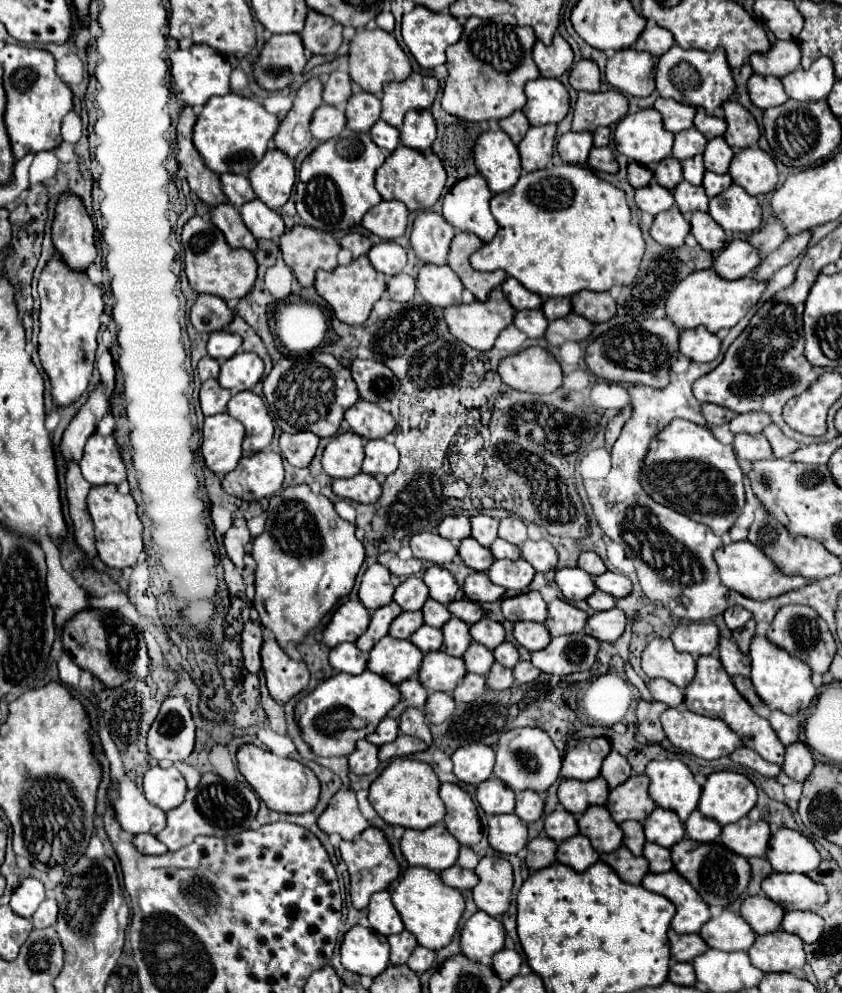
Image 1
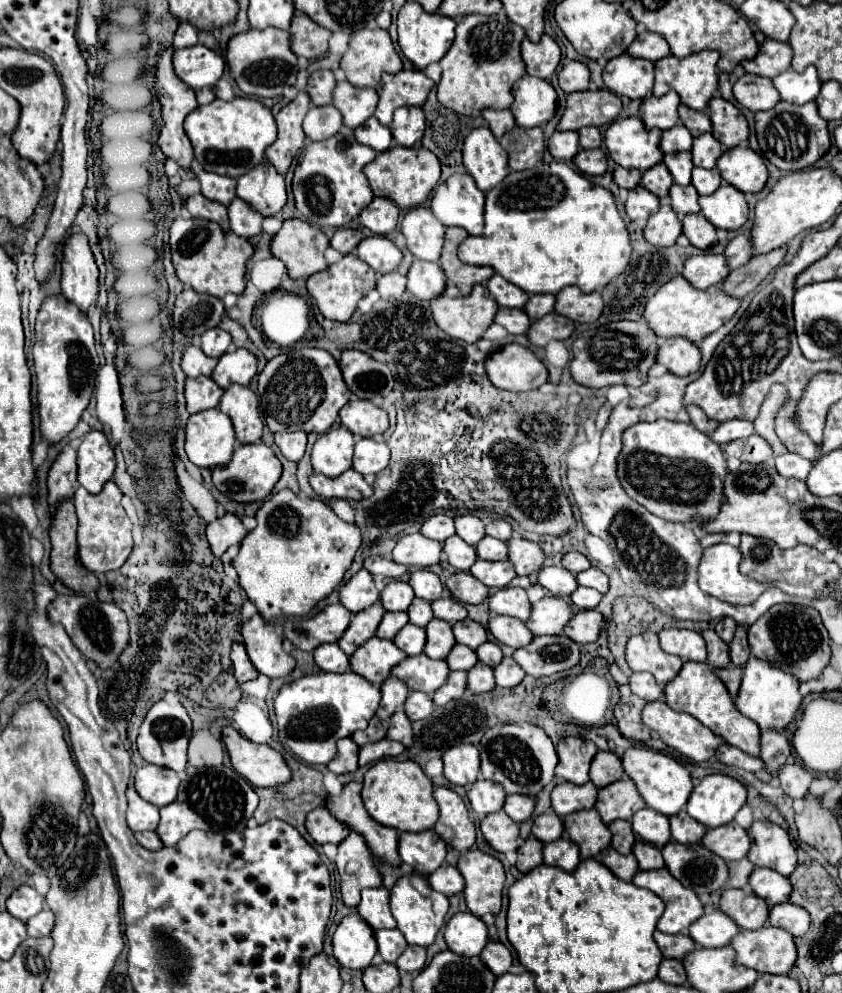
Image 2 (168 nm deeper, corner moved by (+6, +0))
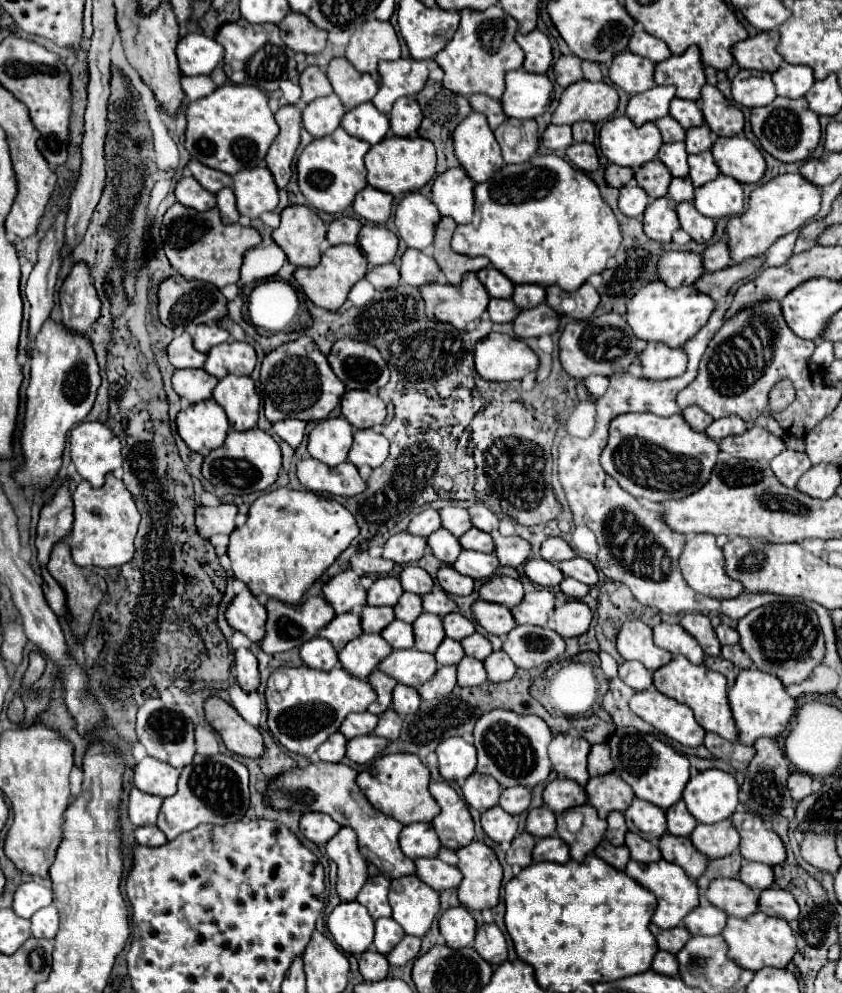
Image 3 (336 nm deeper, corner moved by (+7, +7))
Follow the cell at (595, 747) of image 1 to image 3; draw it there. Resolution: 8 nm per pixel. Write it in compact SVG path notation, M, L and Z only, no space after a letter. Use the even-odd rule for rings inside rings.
M560 733L548 745L550 761L560 777L574 779L582 787L590 779L586 771L586 757L590 753L590 743L582 737L574 737L570 733Z

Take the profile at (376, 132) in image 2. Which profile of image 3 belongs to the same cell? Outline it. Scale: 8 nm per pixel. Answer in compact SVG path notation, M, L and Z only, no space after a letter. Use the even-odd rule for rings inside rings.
M370 101L358 105L356 109L346 111L340 127L362 141L368 141L370 145L382 141L390 129L388 117L380 113Z

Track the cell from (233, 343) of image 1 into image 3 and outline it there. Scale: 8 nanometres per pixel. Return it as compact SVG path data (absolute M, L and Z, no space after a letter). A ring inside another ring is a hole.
M198 325L196 327L196 335L194 335L194 349L198 349L200 353L208 353L214 345L220 343L228 343L230 341L230 333L218 325Z

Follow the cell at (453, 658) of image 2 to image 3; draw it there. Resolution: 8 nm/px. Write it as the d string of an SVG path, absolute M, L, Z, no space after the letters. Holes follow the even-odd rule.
M444 639L440 647L434 653L438 665L458 665L458 661L464 657L464 651L460 649L460 643L454 639Z

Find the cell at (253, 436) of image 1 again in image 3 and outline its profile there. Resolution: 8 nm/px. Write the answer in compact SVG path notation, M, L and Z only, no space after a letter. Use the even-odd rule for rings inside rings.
M226 375L214 387L212 399L224 407L232 429L246 431L256 427L260 397L250 377Z

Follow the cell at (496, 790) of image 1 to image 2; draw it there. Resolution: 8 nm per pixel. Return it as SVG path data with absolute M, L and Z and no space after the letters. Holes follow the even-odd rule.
M479 778L467 792L471 808L479 816L487 816L493 812L499 812L503 808L503 800L507 798L507 792L501 784L495 784L493 780Z

